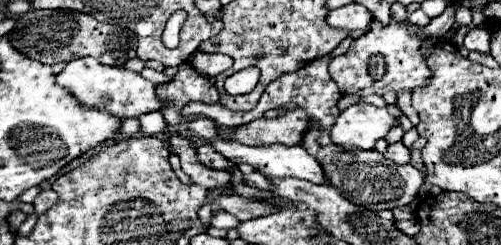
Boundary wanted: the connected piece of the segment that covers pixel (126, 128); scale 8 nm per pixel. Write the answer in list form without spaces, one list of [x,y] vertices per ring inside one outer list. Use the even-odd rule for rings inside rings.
[[[125,119],[125,121],[121,121],[121,125],[119,125],[119,131],[117,131],[115,141],[129,139],[129,137],[133,137],[133,135],[137,135],[137,133],[139,133],[139,121],[137,121],[137,119]]]

